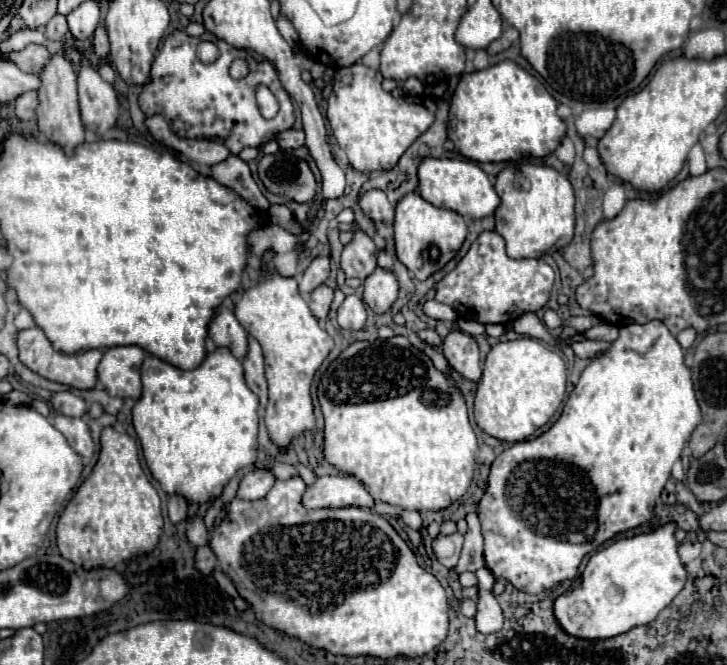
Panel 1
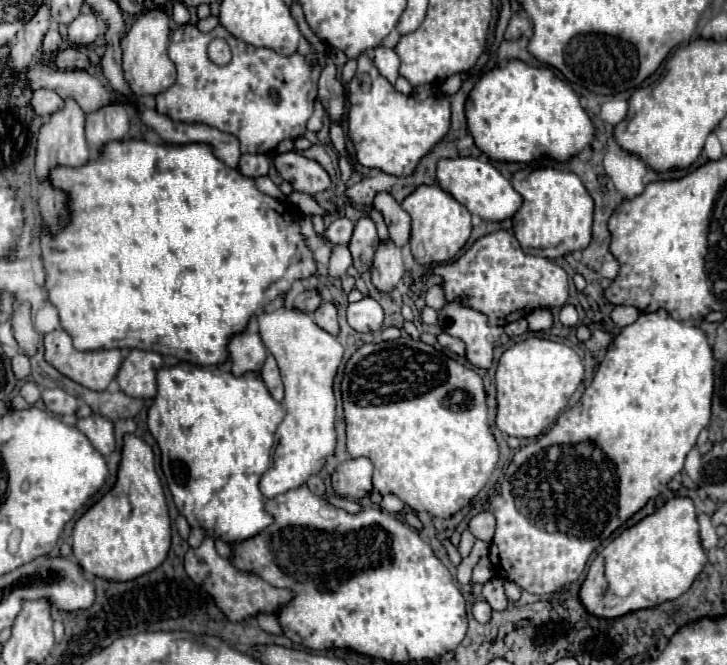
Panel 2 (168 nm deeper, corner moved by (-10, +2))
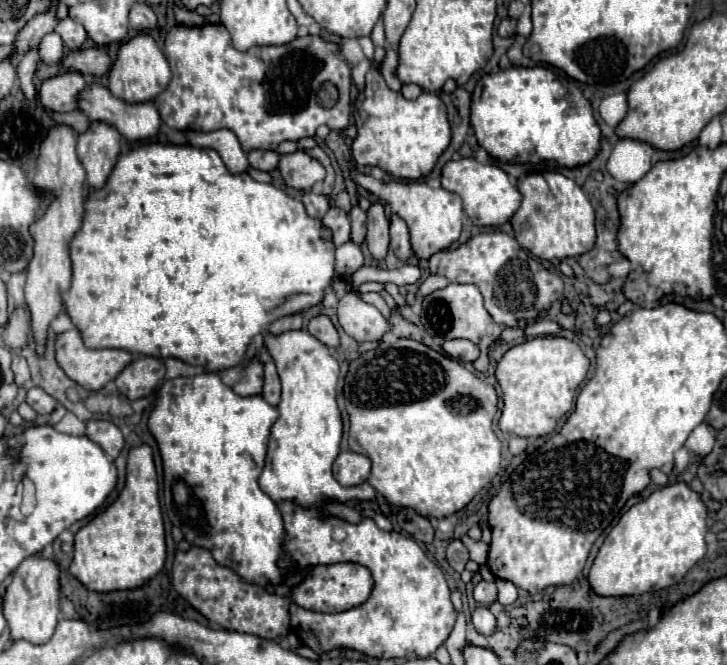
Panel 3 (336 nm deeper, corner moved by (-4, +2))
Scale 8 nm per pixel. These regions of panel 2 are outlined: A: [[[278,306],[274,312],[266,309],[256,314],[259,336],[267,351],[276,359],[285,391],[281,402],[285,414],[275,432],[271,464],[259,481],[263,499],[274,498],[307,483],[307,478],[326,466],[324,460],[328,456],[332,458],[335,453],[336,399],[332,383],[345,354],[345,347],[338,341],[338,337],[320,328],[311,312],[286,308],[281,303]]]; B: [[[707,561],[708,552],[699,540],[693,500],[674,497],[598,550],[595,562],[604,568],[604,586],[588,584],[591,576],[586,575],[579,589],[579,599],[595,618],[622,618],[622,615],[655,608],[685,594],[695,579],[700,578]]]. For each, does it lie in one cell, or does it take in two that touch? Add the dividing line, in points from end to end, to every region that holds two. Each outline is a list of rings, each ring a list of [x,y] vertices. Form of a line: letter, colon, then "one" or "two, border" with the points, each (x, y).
A: one
B: one

